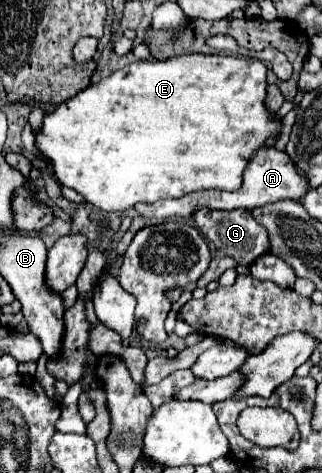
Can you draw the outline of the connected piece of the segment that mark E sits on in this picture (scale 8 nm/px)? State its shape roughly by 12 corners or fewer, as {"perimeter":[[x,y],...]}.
{"perimeter":[[132,61],[44,115],[102,211],[240,187],[266,67]]}

